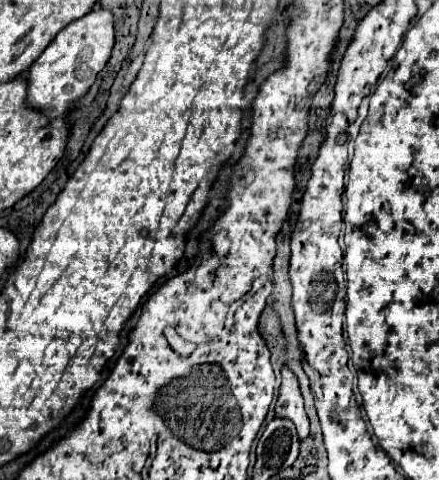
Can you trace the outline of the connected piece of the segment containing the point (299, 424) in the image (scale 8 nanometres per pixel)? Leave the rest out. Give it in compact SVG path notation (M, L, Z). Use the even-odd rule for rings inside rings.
M283 366L281 378L283 378L283 382L281 382L279 398L275 404L275 414L293 420L297 434L299 434L299 440L303 440L309 436L309 418L307 418L307 412L303 406L303 396L299 390L297 376L291 372L291 368Z

